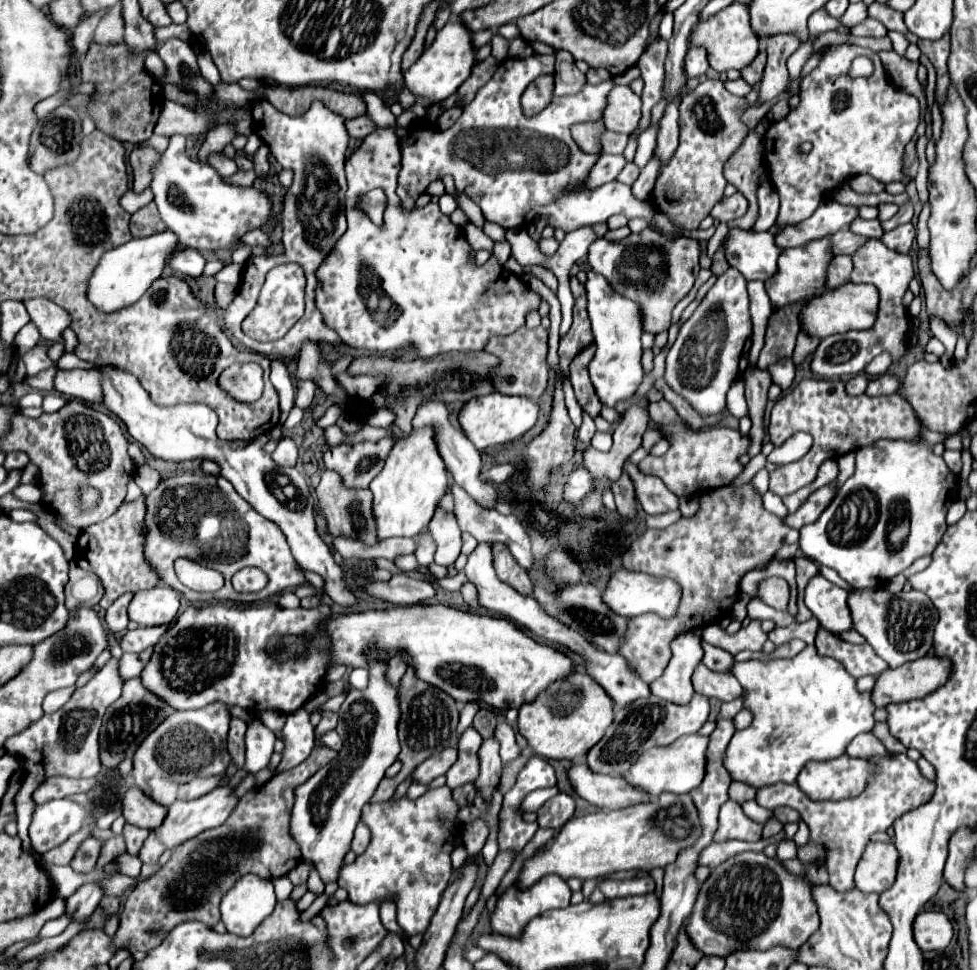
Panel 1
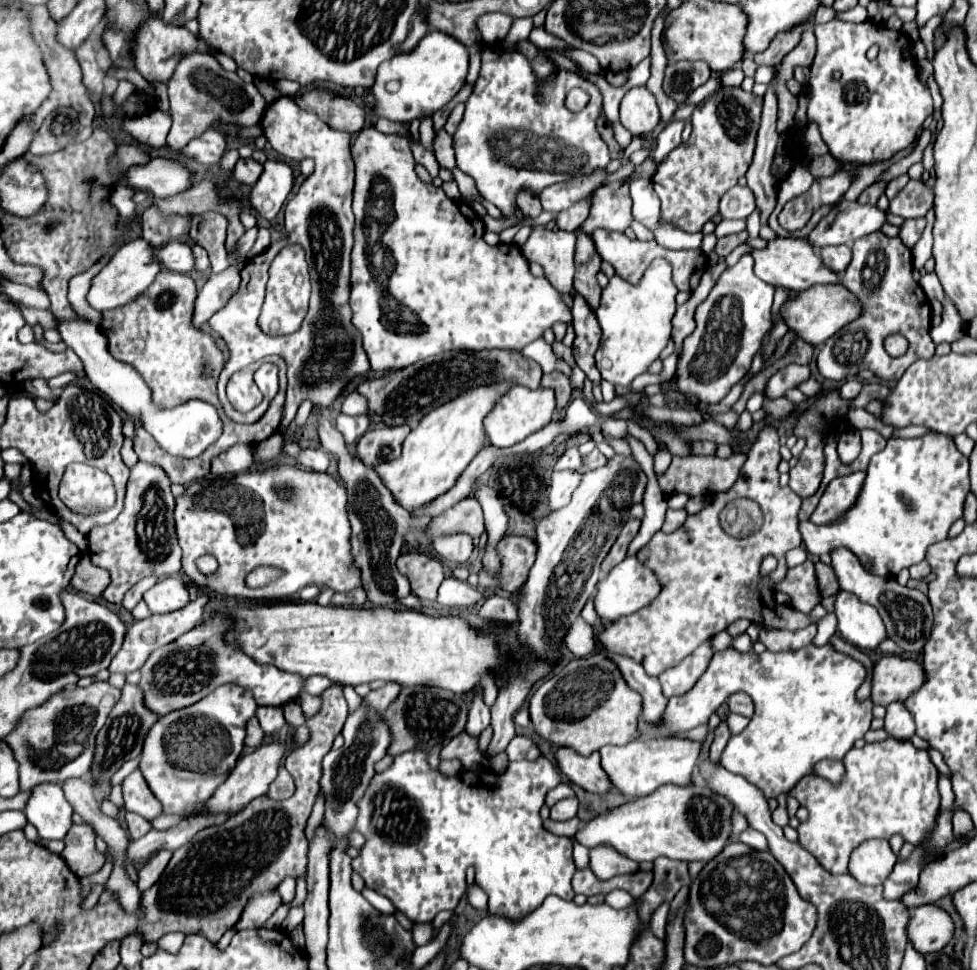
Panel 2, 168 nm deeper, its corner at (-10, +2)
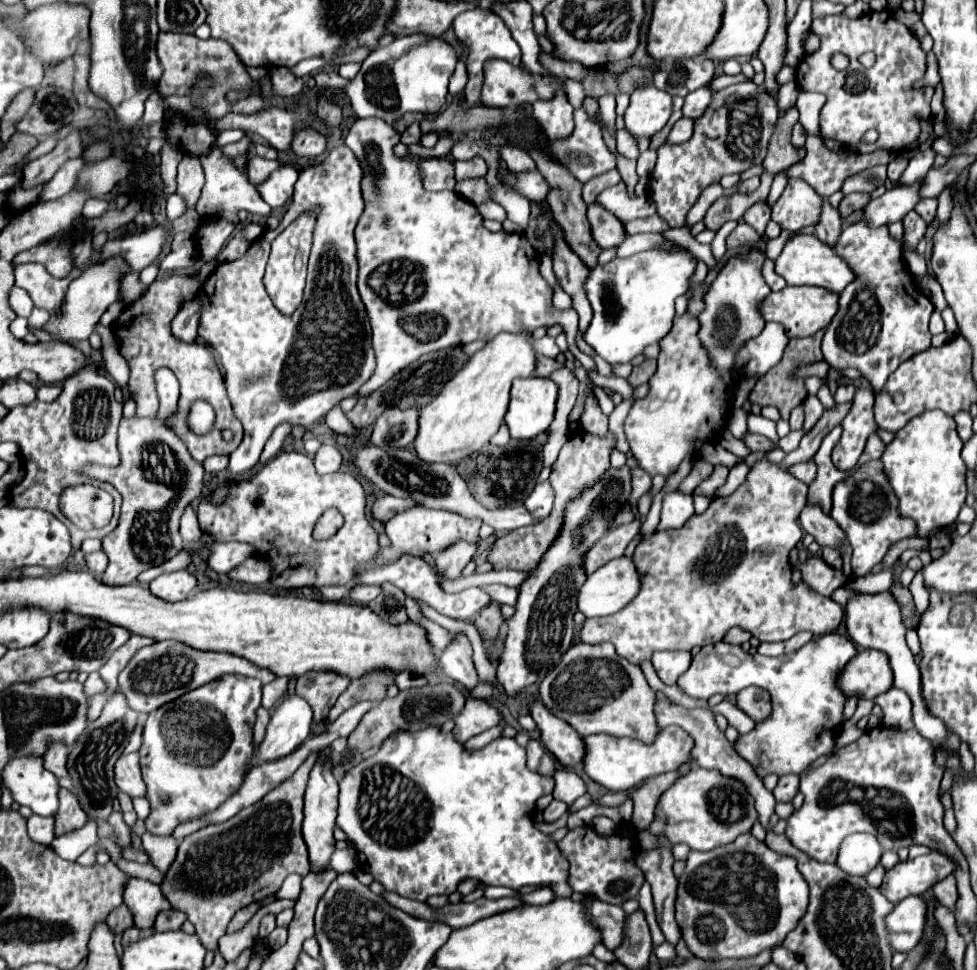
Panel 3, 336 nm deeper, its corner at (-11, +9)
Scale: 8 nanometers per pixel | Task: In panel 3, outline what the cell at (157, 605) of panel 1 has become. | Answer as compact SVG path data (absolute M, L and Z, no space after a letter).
M178 570L170 574L160 574L156 580L150 582L150 592L168 602L186 600L196 590L196 576L188 570Z

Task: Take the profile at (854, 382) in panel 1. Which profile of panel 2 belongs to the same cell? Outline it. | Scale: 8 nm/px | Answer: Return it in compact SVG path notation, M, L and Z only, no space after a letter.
M845 381L843 385L841 385L841 389L839 389L839 397L841 399L853 399L853 397L857 397L859 395L859 391L861 391L861 387L863 387L863 383L861 381Z

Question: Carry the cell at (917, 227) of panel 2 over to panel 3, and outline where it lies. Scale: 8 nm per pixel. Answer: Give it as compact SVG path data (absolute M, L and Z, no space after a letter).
M934 198L920 200L920 202L916 204L916 208L914 208L914 210L924 218L924 222L926 222L926 224L930 224L930 222L934 220L934 216L936 216L936 200L934 200Z

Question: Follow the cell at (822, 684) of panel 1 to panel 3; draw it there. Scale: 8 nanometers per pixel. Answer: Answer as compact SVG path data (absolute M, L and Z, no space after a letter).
M838 632L812 638L800 650L776 658L748 654L742 646L716 642L702 646L690 668L680 676L678 688L696 700L708 700L714 694L736 695L750 684L768 690L772 696L772 714L758 722L752 732L740 735L734 748L750 762L760 778L768 774L800 774L814 760L830 756L836 750L836 736L838 728L844 724L846 702L836 678L840 678L840 670L844 670L854 656L854 644Z

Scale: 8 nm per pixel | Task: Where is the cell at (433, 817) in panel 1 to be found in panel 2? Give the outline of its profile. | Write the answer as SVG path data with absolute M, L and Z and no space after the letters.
M421 749L405 751L405 753L397 755L393 759L393 763L385 771L373 775L373 779L371 779L369 787L365 789L363 797L357 801L359 815L355 819L355 829L365 837L365 843L363 843L361 851L359 851L359 857L353 859L353 869L365 879L367 887L371 887L377 893L385 895L413 923L433 921L433 917L439 911L443 911L443 909L455 909L455 905L459 903L459 899L463 895L463 883L465 883L465 869L467 867L475 869L475 883L489 895L491 915L499 915L499 917L507 917L507 919L525 917L527 913L531 913L531 909L539 907L545 901L547 895L557 895L557 897L561 897L565 901L571 901L575 897L575 893L571 889L571 877L577 871L577 867L573 863L573 843L571 843L569 837L559 837L559 835L553 835L553 833L545 831L543 829L543 821L539 817L539 809L545 803L547 791L551 791L559 783L561 783L559 771L545 757L539 757L539 761L509 761L509 765L507 765L507 769L503 773L495 773L491 769L479 769L479 771L461 771L455 777L449 777L449 775L443 775L441 771L429 767L425 751L421 751Z

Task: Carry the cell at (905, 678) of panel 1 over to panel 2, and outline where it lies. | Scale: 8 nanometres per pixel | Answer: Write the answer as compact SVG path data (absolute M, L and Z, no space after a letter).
M885 655L871 671L871 701L883 707L893 701L905 701L919 685L923 685L923 667L915 659Z

